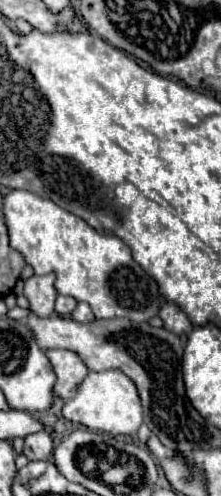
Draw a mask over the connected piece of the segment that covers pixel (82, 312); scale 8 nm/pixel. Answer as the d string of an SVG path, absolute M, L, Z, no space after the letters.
M80 302L80 304L76 306L76 310L72 312L72 318L74 318L76 322L90 322L90 320L94 320L94 314L92 314L92 310L90 310L88 304Z

